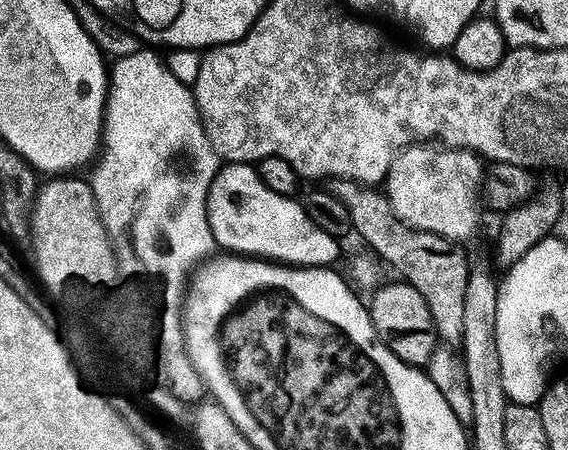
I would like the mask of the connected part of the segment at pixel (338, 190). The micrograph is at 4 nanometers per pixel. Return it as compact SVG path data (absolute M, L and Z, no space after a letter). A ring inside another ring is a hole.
M334 179L327 189L332 195L339 197L339 201L343 201L349 211L352 230L361 234L362 241L374 251L372 254L382 264L385 262L387 266L394 267L404 282L423 293L423 301L427 301L431 309L438 340L445 345L460 344L464 337L464 298L471 270L471 263L465 260L465 251L461 248L464 246L430 231L416 231L415 228L408 227L394 213L384 190L359 184L353 179Z

